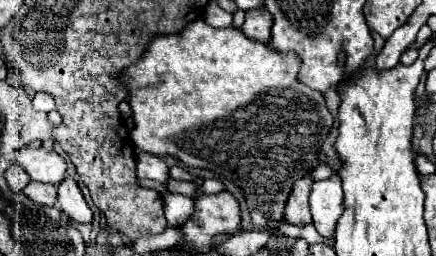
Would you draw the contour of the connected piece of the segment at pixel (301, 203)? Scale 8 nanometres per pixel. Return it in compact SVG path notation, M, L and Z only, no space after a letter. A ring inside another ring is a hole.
M303 177L303 179L295 181L291 197L289 197L287 207L285 207L285 219L287 219L287 223L301 225L301 227L311 223L311 213L309 213L311 185L313 185L311 177Z

